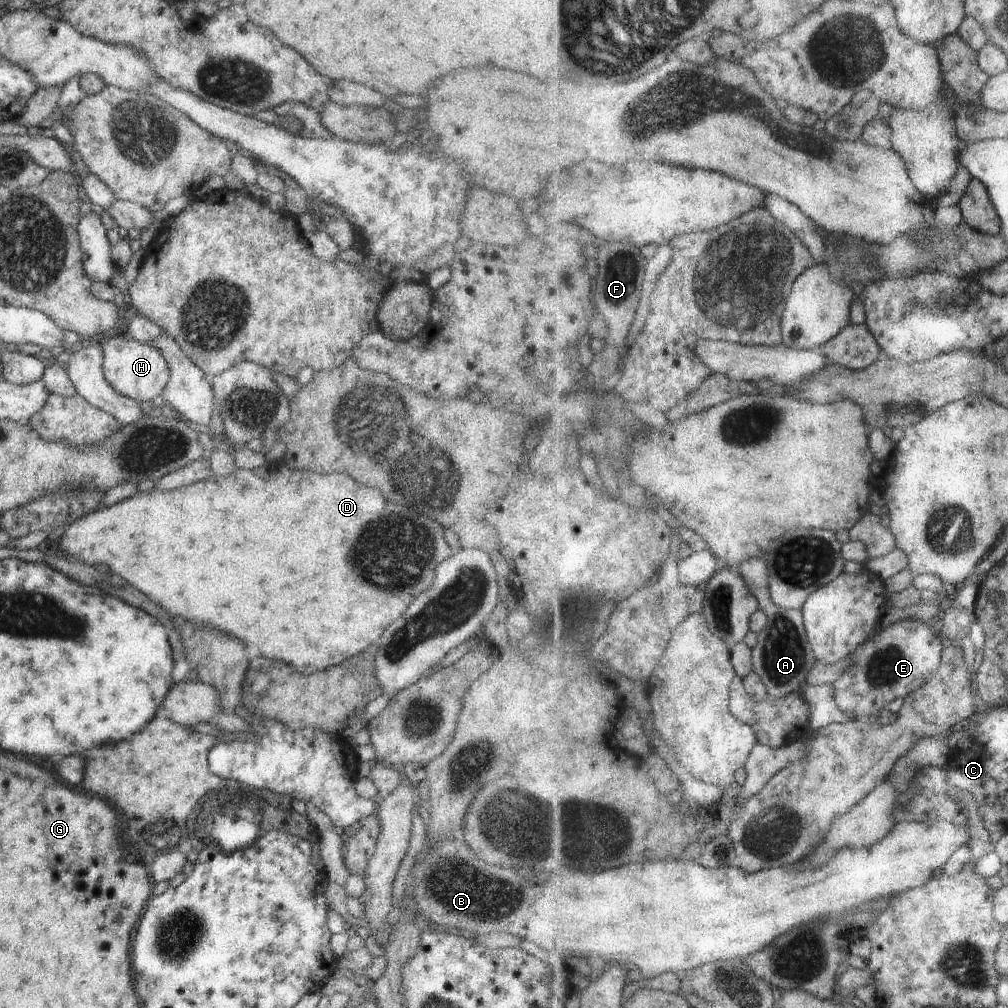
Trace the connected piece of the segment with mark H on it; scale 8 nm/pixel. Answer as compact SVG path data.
M111 334L100 339L100 346L104 356L104 378L118 394L139 404L147 402L150 407L160 401L161 394L170 380L170 368L161 352L149 343L139 343L126 336L117 337Z

